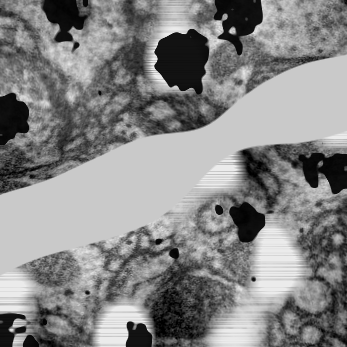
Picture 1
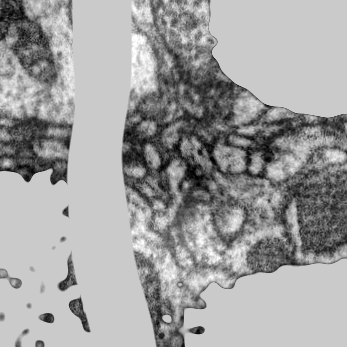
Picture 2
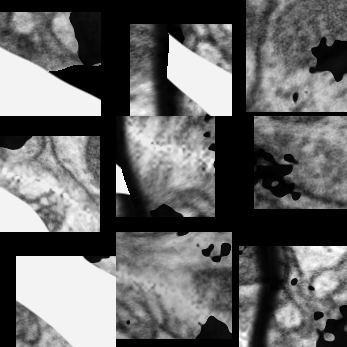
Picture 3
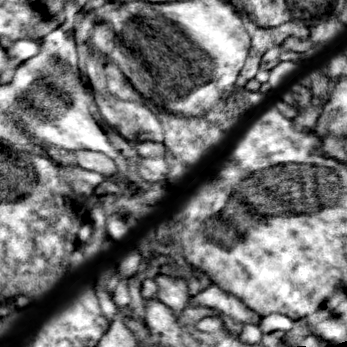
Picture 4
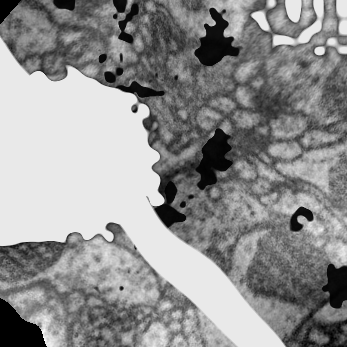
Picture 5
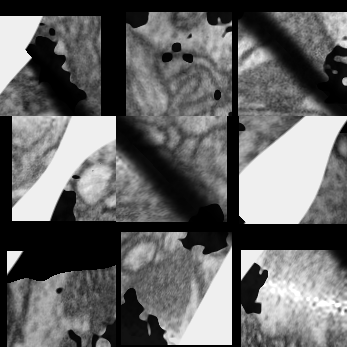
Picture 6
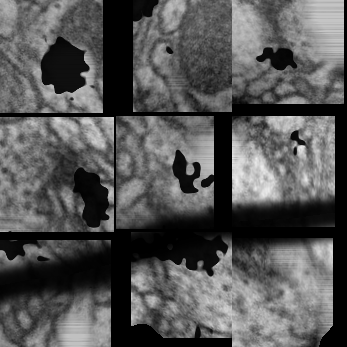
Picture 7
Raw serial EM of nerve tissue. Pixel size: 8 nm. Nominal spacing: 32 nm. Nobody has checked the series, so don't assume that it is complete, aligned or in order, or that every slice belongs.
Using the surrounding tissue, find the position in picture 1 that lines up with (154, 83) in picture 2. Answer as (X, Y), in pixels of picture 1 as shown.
(81, 72)

